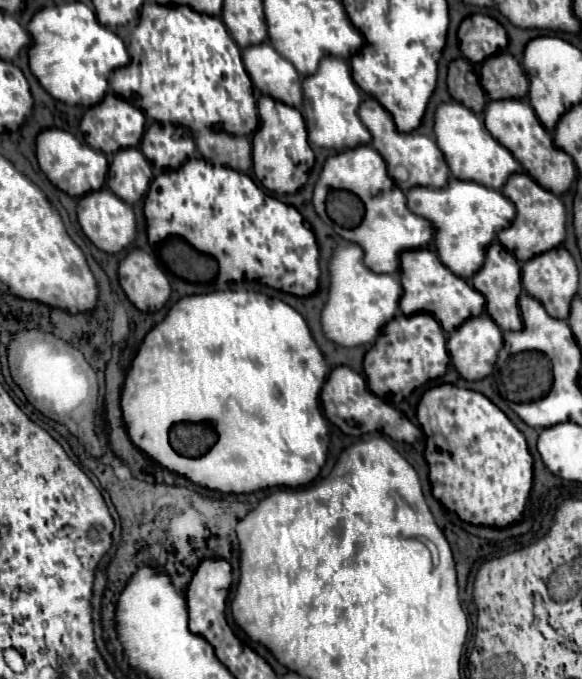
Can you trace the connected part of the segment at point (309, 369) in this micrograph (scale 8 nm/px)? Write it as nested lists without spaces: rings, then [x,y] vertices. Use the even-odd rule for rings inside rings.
[[[245,290],[197,294],[197,296],[181,298],[169,310],[167,318],[161,324],[157,324],[145,336],[145,342],[141,344],[139,354],[135,356],[135,360],[131,364],[131,370],[127,374],[127,380],[125,380],[125,388],[123,388],[123,394],[121,394],[121,408],[123,408],[123,418],[125,418],[125,424],[127,424],[127,432],[129,432],[131,440],[133,440],[133,444],[139,446],[153,460],[157,460],[163,468],[169,468],[169,470],[173,470],[177,474],[183,474],[189,480],[193,480],[195,484],[199,484],[199,486],[219,490],[219,492],[235,492],[235,494],[251,494],[251,492],[257,492],[257,490],[277,488],[277,486],[297,488],[297,486],[305,486],[311,480],[315,480],[319,470],[323,468],[323,464],[327,460],[329,422],[327,422],[327,418],[323,418],[323,410],[321,410],[321,402],[319,402],[319,394],[321,394],[321,388],[323,388],[327,376],[329,376],[329,366],[327,366],[325,354],[317,346],[305,318],[295,308],[285,304],[283,300],[269,298],[269,296],[257,294],[257,292],[245,292]],[[185,420],[215,424],[219,440],[205,456],[185,458],[185,456],[179,456],[171,448],[171,444],[169,444],[169,428],[171,428],[171,424],[185,422]]]

